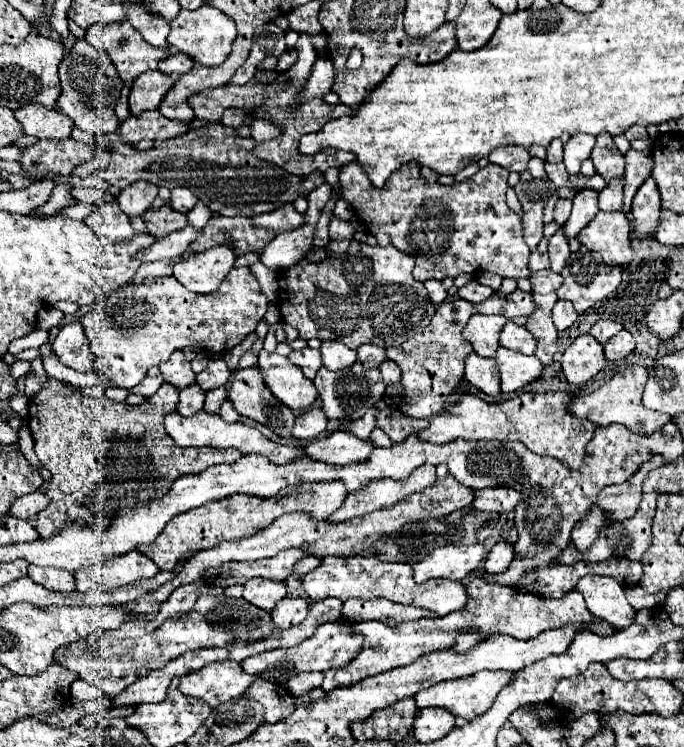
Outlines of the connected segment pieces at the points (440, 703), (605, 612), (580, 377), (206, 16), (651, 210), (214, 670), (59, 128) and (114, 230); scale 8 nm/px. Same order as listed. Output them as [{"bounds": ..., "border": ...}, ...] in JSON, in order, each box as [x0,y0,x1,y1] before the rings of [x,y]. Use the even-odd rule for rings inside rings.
[{"bounds":[414,671,512,719],"border":[[[478,671],[472,677],[464,677],[464,679],[452,679],[452,681],[444,681],[438,683],[436,687],[424,689],[420,693],[414,695],[418,707],[438,707],[438,709],[446,709],[450,711],[454,717],[460,719],[474,719],[478,715],[482,715],[496,699],[496,695],[500,693],[500,689],[504,685],[508,685],[512,681],[512,673],[510,671]]]},{"bounds":[574,575,636,629],"border":[[[586,575],[574,587],[586,599],[588,611],[614,625],[616,629],[624,629],[634,621],[636,611],[624,597],[624,589],[612,577],[604,575]]]},{"bounds":[560,333,606,385],"border":[[[590,333],[580,335],[566,347],[566,351],[562,353],[560,365],[562,365],[564,377],[570,383],[580,385],[604,369],[606,365],[604,349],[600,343],[596,343],[596,339],[592,339]]]},{"bounds":[168,3,236,67],"border":[[[204,3],[196,11],[182,9],[176,15],[176,19],[172,19],[170,27],[172,27],[172,31],[168,35],[168,43],[172,47],[176,47],[178,51],[190,55],[196,63],[208,65],[208,67],[224,63],[224,59],[230,55],[232,43],[236,39],[236,25],[232,23],[232,19],[228,19],[220,9],[216,9],[208,3]]]},{"bounds":[630,179,660,239],"border":[[[646,179],[634,195],[630,215],[634,221],[634,235],[638,239],[654,237],[656,223],[660,217],[660,193],[654,179]]]},{"bounds":[180,661,256,709],"border":[[[236,661],[208,663],[200,671],[192,671],[180,679],[180,691],[190,697],[198,697],[216,709],[234,697],[242,697],[246,689],[256,681],[256,675],[248,675]]]},{"bounds":[14,103,72,141],"border":[[[30,103],[26,107],[16,109],[14,115],[22,123],[26,135],[38,139],[56,139],[56,141],[70,137],[72,119],[68,119],[68,115],[56,109],[46,109],[40,103]]]},{"bounds":[84,201,134,243],"border":[[[102,201],[92,205],[92,213],[84,221],[98,237],[110,239],[114,243],[126,241],[134,235],[134,229],[128,221],[128,215],[114,201]]]}]

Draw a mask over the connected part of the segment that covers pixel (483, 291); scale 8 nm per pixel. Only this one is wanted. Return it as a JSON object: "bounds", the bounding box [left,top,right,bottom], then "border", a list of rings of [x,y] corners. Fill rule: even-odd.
{"bounds":[458,281,494,303],"border":[[[472,281],[472,283],[468,283],[466,287],[462,287],[462,289],[458,291],[458,297],[466,299],[466,301],[472,301],[472,303],[482,303],[482,301],[488,299],[492,293],[494,293],[494,291],[492,291],[490,287],[480,285],[478,281]]]}

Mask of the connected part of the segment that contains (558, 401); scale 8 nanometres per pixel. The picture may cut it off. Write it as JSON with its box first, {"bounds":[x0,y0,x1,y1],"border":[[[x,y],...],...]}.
{"bounds":[418,391,596,469],"border":[[[564,391],[556,393],[518,393],[512,399],[502,403],[488,403],[478,395],[464,393],[460,399],[450,405],[444,413],[434,415],[428,421],[428,427],[418,431],[418,439],[442,445],[456,439],[478,441],[478,439],[496,439],[496,441],[522,441],[530,451],[540,455],[552,455],[560,463],[564,461],[568,469],[582,465],[586,443],[592,439],[596,425],[588,419],[578,419],[566,413],[572,397]]]}

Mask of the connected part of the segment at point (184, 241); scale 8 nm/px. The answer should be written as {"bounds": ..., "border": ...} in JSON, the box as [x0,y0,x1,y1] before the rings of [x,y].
{"bounds":[138,225,202,261],"border":[[[186,225],[184,229],[170,233],[162,239],[158,239],[156,243],[152,243],[148,249],[144,249],[142,253],[138,253],[140,261],[162,261],[162,259],[170,259],[176,255],[182,255],[192,241],[196,241],[196,235],[202,229],[196,229],[192,225]]]}

